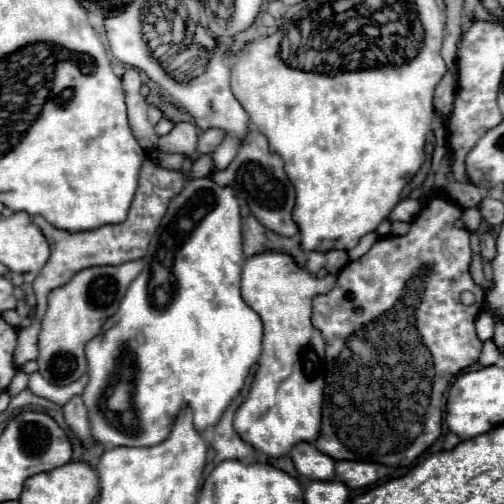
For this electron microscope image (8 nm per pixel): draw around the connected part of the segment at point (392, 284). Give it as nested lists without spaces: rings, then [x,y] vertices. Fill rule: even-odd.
[[[434,195],[412,221],[406,235],[380,237],[366,255],[350,261],[338,273],[338,281],[330,293],[314,299],[312,325],[326,341],[322,433],[314,447],[334,461],[354,459],[388,467],[408,467],[442,435],[444,391],[460,371],[478,361],[482,351],[482,341],[474,331],[474,319],[484,307],[484,291],[468,271],[472,261],[468,231],[454,227],[460,215],[462,209],[456,203]],[[464,291],[474,293],[476,301],[472,305],[460,301]],[[358,307],[362,307],[362,313],[356,313]]]

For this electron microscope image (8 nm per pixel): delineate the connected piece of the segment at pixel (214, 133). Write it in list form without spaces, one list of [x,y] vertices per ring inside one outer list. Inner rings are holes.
[[[206,129],[198,135],[198,153],[214,153],[214,149],[224,139],[224,131],[220,129]]]

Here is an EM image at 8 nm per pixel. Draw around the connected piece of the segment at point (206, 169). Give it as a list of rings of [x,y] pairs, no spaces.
[[[200,155],[200,159],[192,165],[192,171],[188,173],[188,179],[208,177],[210,173],[212,173],[212,157],[210,155]]]

